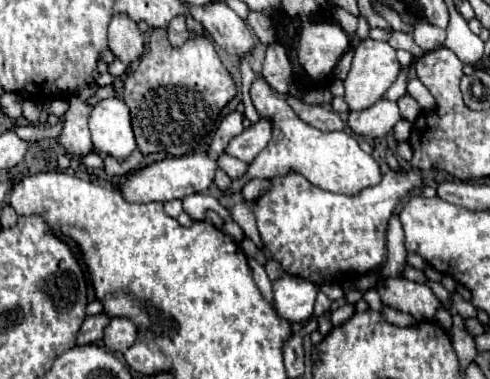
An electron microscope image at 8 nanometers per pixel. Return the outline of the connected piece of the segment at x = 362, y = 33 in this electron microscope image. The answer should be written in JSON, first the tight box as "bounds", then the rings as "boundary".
{"bounds":[352,16,370,48],"boundary":[[[360,16],[360,24],[358,24],[358,30],[356,30],[356,34],[352,36],[352,48],[356,48],[362,40],[366,40],[368,38],[368,32],[370,32],[370,28],[368,28],[368,22],[366,22],[366,18],[364,16]]]}

